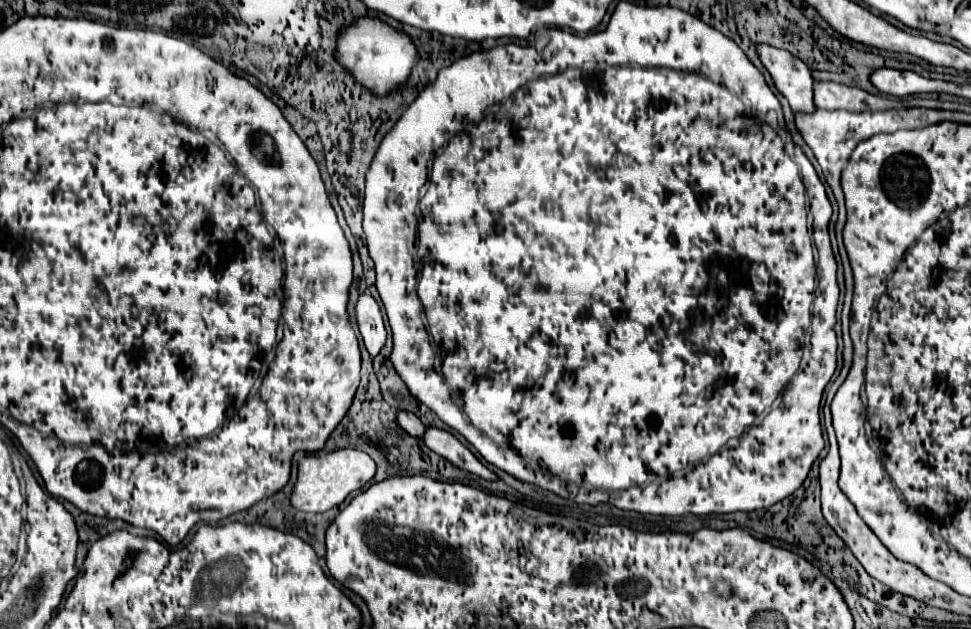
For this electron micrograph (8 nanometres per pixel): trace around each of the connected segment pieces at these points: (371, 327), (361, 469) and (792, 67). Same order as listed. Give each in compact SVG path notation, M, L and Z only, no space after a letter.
M363 294L357 302L355 312L357 312L357 324L363 336L365 348L375 358L375 354L379 354L379 350L385 346L385 338L387 338L379 304L373 300L373 296Z
M343 448L343 450L335 450L331 454L307 456L299 464L291 504L303 512L327 512L335 506L343 504L343 500L351 492L357 492L359 488L363 488L375 476L375 470L377 470L377 466L369 458L369 454L355 450L355 448Z
M761 44L757 50L763 66L769 70L777 90L787 98L791 110L795 114L815 112L813 76L805 62L801 62L787 50L779 50L767 44Z

